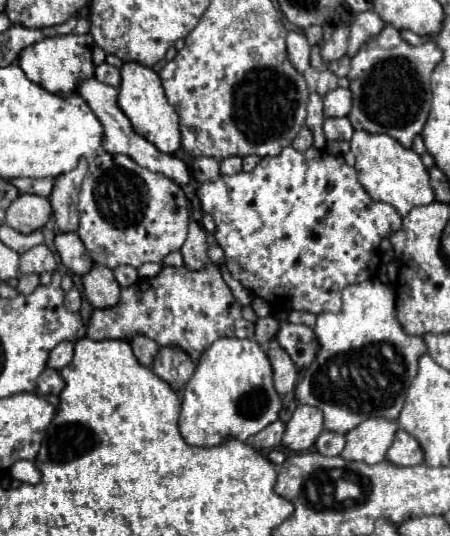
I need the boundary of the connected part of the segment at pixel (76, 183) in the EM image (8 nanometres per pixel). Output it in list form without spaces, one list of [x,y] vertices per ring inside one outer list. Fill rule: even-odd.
[[[81,159],[79,165],[55,179],[55,189],[49,197],[53,207],[53,217],[61,233],[79,229],[79,213],[77,213],[77,197],[81,191],[83,177],[87,173],[87,159]]]

